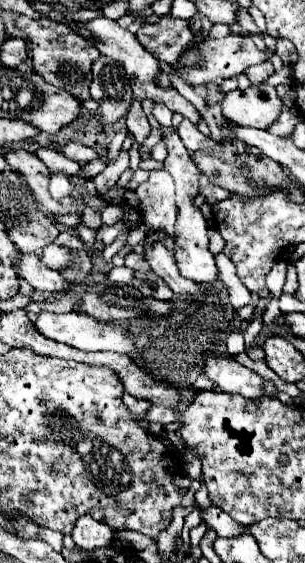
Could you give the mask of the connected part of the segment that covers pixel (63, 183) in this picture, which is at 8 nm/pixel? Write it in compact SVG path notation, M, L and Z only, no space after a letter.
M52 174L52 182L50 182L50 194L60 200L64 196L70 196L70 192L74 190L76 186L72 184L72 180L64 174Z

